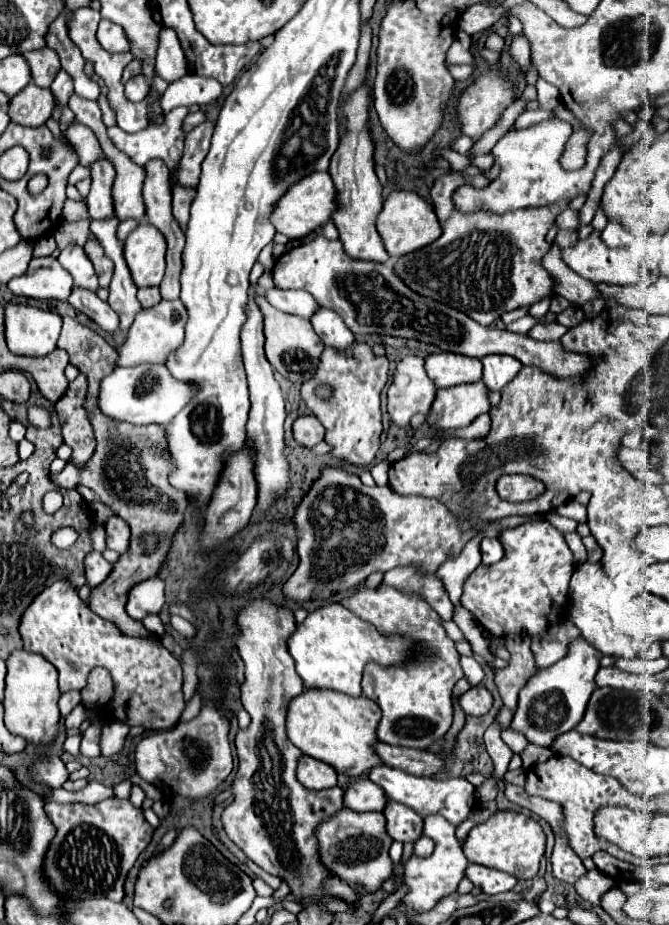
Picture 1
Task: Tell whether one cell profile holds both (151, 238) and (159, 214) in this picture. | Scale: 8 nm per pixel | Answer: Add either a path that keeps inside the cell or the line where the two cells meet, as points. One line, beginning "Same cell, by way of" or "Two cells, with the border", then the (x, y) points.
Two cells, with the border (145, 219), (146, 222), (159, 229), (167, 240), (166, 273), (160, 286)

